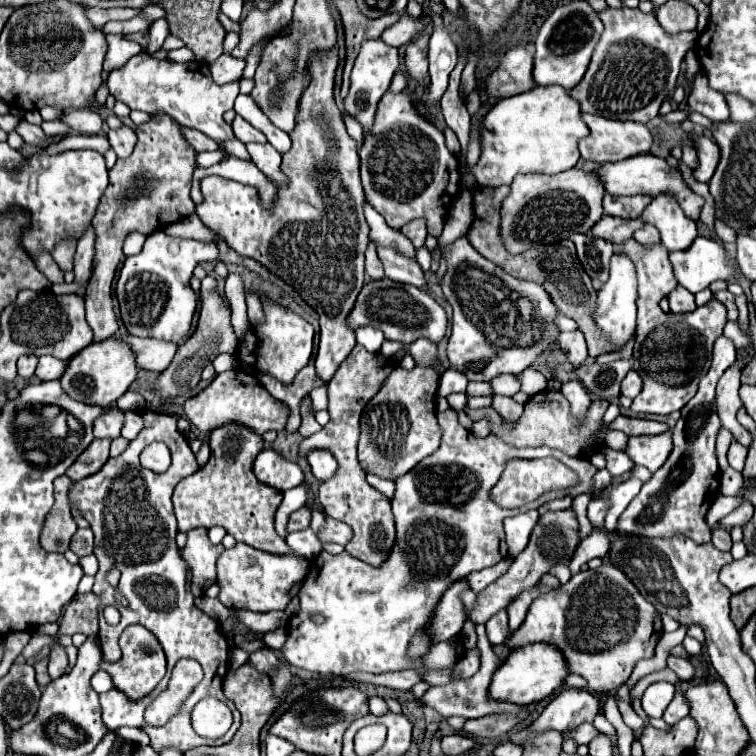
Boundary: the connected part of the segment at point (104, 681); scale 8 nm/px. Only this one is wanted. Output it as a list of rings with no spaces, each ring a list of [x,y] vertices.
[[[98,670],[96,676],[92,678],[92,688],[94,688],[98,694],[102,694],[102,692],[108,692],[110,688],[114,688],[114,684],[112,684],[110,676],[106,676],[104,670]]]

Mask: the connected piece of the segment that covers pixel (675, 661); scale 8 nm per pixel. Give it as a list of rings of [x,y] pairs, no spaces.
[[[670,656],[668,658],[668,668],[672,668],[682,680],[692,680],[694,678],[694,664],[688,658],[678,658],[678,656]]]

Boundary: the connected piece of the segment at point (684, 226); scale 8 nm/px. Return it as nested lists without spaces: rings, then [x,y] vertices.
[[[666,194],[654,196],[648,208],[644,208],[642,220],[658,228],[662,244],[670,252],[686,250],[698,236],[696,222],[684,216],[680,204],[676,204],[676,196],[666,196]]]

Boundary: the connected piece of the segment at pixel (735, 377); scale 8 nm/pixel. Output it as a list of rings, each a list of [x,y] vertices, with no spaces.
[[[754,348],[744,354],[742,358],[738,358],[732,368],[728,368],[728,372],[724,372],[724,376],[718,380],[716,386],[716,406],[718,406],[718,418],[722,422],[722,426],[726,430],[732,432],[734,440],[740,442],[745,447],[749,447],[752,442],[751,434],[748,434],[746,428],[742,428],[736,420],[736,412],[742,406],[740,396],[738,396],[738,388],[740,388],[740,372],[742,368],[754,358]]]

